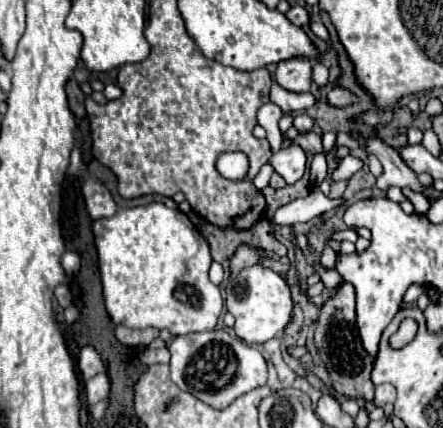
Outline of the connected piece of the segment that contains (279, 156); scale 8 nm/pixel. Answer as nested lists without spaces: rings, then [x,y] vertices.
[[[290,144],[290,146],[282,148],[280,152],[272,154],[270,164],[274,166],[274,170],[288,184],[294,184],[294,182],[298,182],[304,176],[304,170],[306,170],[306,152],[298,144]]]

